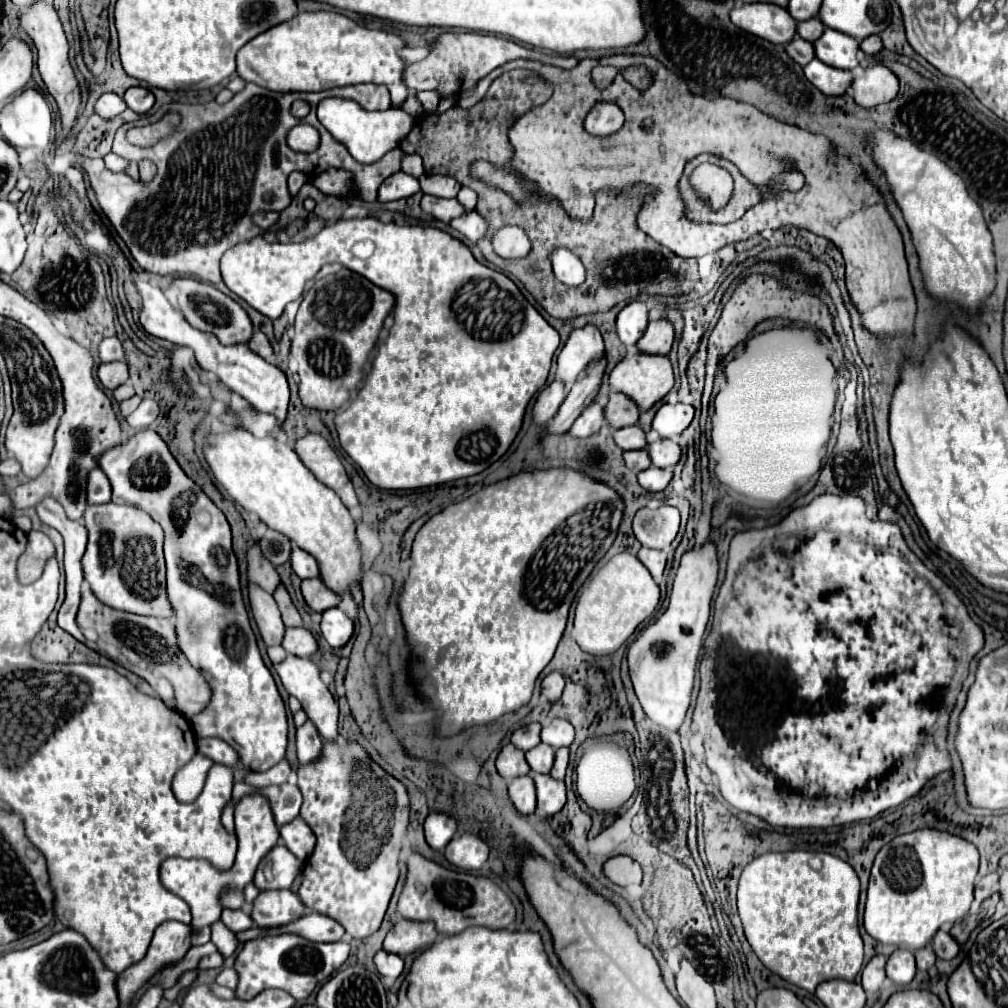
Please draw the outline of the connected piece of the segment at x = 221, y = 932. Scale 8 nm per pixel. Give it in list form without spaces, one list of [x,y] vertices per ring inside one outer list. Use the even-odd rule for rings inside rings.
[[[222,922],[212,924],[212,942],[216,944],[218,952],[220,952],[224,958],[232,956],[234,950],[238,948],[238,944],[240,944],[238,938],[236,938],[236,934],[230,932]]]

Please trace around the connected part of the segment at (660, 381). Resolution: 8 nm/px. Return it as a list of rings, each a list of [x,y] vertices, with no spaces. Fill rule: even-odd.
[[[630,350],[610,372],[610,386],[614,392],[628,394],[640,410],[646,410],[654,406],[658,400],[662,400],[674,386],[674,370],[668,356],[660,354],[640,354],[638,350]]]

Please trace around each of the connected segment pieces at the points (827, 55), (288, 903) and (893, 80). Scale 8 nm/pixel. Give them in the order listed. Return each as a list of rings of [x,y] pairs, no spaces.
[[[826,28],[824,34],[814,42],[816,58],[824,64],[840,70],[854,70],[858,66],[858,50],[860,44],[856,38],[848,34],[840,34],[838,30]]]
[[[264,890],[252,904],[252,920],[260,928],[276,928],[298,920],[304,906],[290,890]]]
[[[882,64],[870,66],[862,76],[852,82],[852,96],[862,108],[876,108],[878,104],[890,102],[898,94],[898,78]]]

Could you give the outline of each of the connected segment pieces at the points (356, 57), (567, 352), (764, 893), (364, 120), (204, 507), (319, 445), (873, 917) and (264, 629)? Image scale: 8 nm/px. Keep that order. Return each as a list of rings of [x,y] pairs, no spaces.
[[[298,12],[296,18],[290,18],[288,22],[282,22],[280,26],[274,26],[272,30],[266,30],[264,34],[246,42],[246,46],[240,48],[236,54],[236,66],[238,66],[236,72],[246,82],[253,82],[274,92],[320,92],[320,90],[360,84],[360,82],[386,84],[392,94],[392,104],[400,106],[408,96],[408,88],[402,82],[402,72],[406,64],[396,54],[396,50],[402,46],[404,40],[400,36],[386,34],[382,30],[368,30],[364,26],[358,26],[354,20],[346,18],[344,14]]]
[[[584,326],[574,330],[566,340],[562,352],[558,354],[558,372],[556,378],[570,388],[576,378],[584,372],[590,360],[600,358],[604,354],[604,342],[600,330],[596,326]]]
[[[791,850],[770,852],[754,858],[740,876],[738,912],[744,934],[760,962],[782,980],[814,992],[824,980],[854,980],[862,970],[864,946],[858,932],[858,894],[860,880],[854,868],[826,852]]]
[[[324,98],[318,104],[318,120],[336,140],[340,140],[348,148],[352,158],[362,164],[372,164],[392,148],[398,148],[400,140],[412,130],[414,124],[414,118],[400,108],[388,108],[384,112],[366,112],[356,102],[342,98]]]
[[[142,430],[108,450],[98,458],[98,466],[108,476],[112,484],[112,502],[130,504],[144,512],[148,512],[164,530],[164,556],[166,556],[166,592],[168,602],[172,602],[172,618],[176,624],[176,638],[180,642],[180,650],[188,658],[196,670],[200,670],[212,690],[208,706],[196,714],[190,722],[196,736],[216,736],[226,740],[238,752],[238,758],[244,768],[252,772],[264,772],[278,764],[286,752],[286,708],[278,694],[274,678],[270,670],[264,666],[262,656],[256,646],[254,632],[250,628],[250,620],[242,602],[240,580],[238,580],[238,564],[232,552],[230,526],[226,516],[218,510],[218,506],[184,474],[178,466],[176,458],[168,450],[168,444],[154,430]]]
[[[308,434],[304,438],[298,438],[294,444],[294,450],[302,464],[326,486],[330,486],[346,508],[352,508],[358,504],[354,486],[350,478],[346,476],[346,470],[342,462],[338,460],[336,452],[330,448],[330,444],[320,434]]]
[[[914,830],[884,844],[874,860],[864,910],[866,932],[884,944],[924,948],[946,922],[960,922],[972,904],[978,850],[942,830]]]
[[[248,584],[248,598],[250,598],[250,608],[252,616],[256,620],[256,626],[264,638],[264,642],[270,644],[280,644],[284,636],[284,624],[280,618],[280,610],[266,590],[260,590],[256,584]]]

